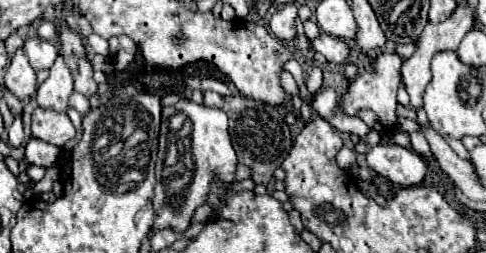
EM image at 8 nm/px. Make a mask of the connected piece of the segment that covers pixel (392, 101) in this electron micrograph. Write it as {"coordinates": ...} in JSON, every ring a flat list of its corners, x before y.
{"coordinates":[[391,51,381,53,375,59,375,67,367,69,365,73,359,73,355,81,349,83,345,95,341,97,341,111,345,115,355,115,361,109,371,109,379,115,381,125,393,125,397,121,395,107,397,107,397,89,399,89,399,71,401,71,403,59]]}

